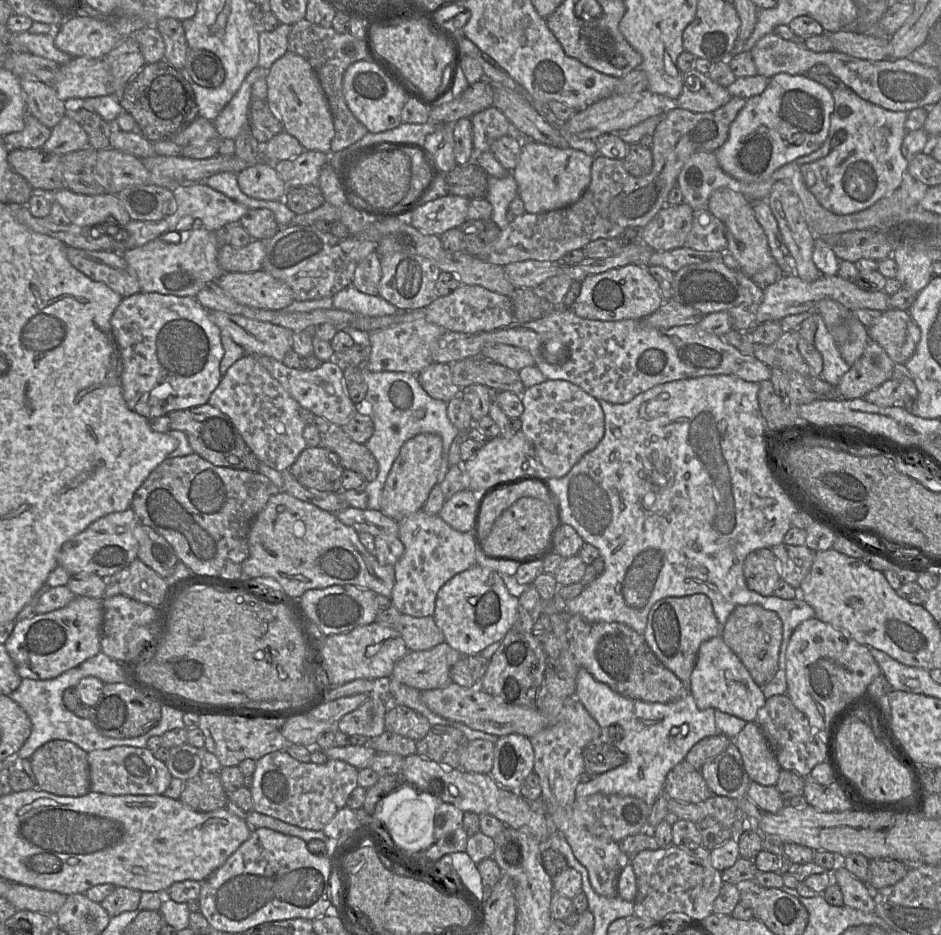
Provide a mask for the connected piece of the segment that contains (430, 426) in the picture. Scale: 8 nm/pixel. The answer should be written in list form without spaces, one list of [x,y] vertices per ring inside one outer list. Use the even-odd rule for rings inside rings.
[[[361,368],[361,370],[367,384],[364,404],[374,423],[373,434],[365,445],[378,463],[376,479],[366,482],[364,489],[368,496],[368,509],[380,510],[383,487],[402,445],[418,434],[432,433],[439,435],[443,442],[443,455],[437,483],[441,483],[450,468],[448,453],[459,430],[448,418],[448,403],[430,397],[419,383],[417,375],[391,371],[372,372],[364,368]]]

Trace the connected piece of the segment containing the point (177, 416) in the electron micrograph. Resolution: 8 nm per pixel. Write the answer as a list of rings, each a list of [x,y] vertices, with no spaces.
[[[206,403],[194,408],[173,411],[168,417],[170,429],[185,433],[193,452],[211,464],[250,472],[258,471],[260,461],[246,445],[230,418],[217,407]]]

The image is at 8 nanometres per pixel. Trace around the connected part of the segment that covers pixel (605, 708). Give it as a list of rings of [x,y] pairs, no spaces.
[[[582,667],[576,676],[575,697],[603,730],[610,725],[622,727],[623,737],[617,747],[627,755],[621,766],[597,775],[588,783],[579,783],[575,790],[576,798],[595,793],[618,794],[636,797],[652,807],[663,793],[667,773],[685,759],[688,751],[697,742],[716,734],[734,739],[747,723],[717,709],[699,709],[690,692],[669,703],[645,702],[624,697],[611,690],[608,685],[597,681]]]

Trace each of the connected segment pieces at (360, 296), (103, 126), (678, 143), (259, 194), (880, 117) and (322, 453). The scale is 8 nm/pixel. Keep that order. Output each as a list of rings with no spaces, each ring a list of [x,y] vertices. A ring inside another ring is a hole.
[[[352,285],[335,294],[332,300],[333,308],[348,311],[355,316],[378,317],[405,312],[400,311],[379,295],[364,294]]]
[[[87,109],[75,110],[72,115],[87,133],[89,148],[99,151],[110,147],[109,140],[113,124]]]
[[[732,97],[727,104],[712,112],[704,113],[693,113],[675,105],[670,105],[652,134],[653,167],[650,173],[642,177],[634,177],[624,169],[622,160],[597,155],[594,157],[591,167],[591,182],[587,190],[575,203],[543,213],[525,212],[516,216],[501,230],[498,238],[476,256],[484,262],[499,266],[525,260],[560,261],[568,252],[583,249],[584,246],[594,240],[616,238],[627,227],[642,229],[667,205],[668,194],[677,185],[677,178],[686,161],[695,153],[715,153],[726,142],[731,123],[746,102],[747,99]]]
[[[260,161],[237,174],[240,190],[247,196],[260,200],[283,200],[288,190],[270,162]]]
[[[848,87],[831,92],[834,98],[834,110],[830,117],[830,128],[825,142],[819,149],[797,158],[795,162],[801,168],[806,187],[819,203],[830,212],[848,215],[869,208],[902,184],[909,166],[909,161],[901,152],[901,145],[907,134],[905,122],[908,112],[892,111],[873,104],[859,97]],[[840,129],[846,132],[845,141],[832,149],[831,139]]]
[[[323,446],[307,447],[289,468],[302,486],[320,492],[341,491],[344,470],[337,454]]]

